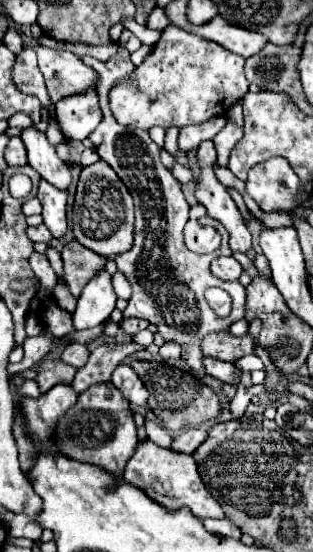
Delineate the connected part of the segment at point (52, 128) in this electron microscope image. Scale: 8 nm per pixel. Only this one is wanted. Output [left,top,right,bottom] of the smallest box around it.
[46,116,64,147]

